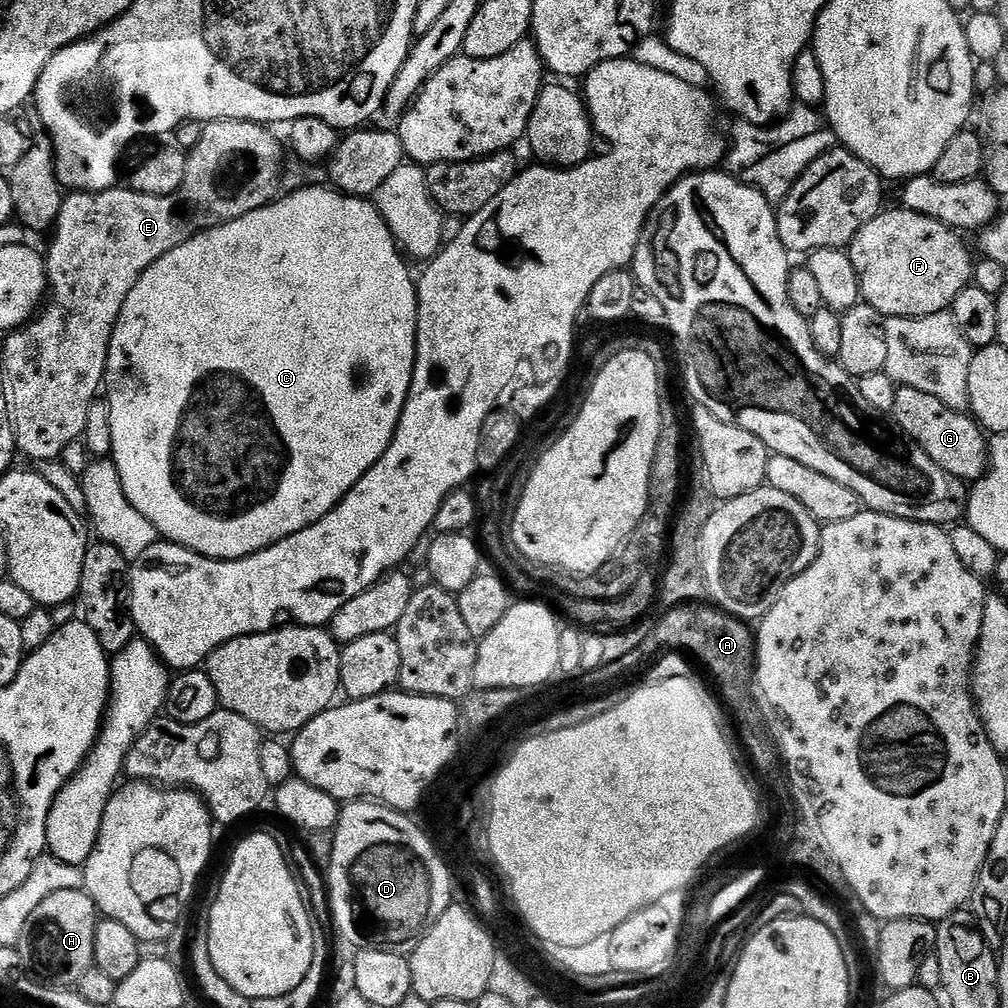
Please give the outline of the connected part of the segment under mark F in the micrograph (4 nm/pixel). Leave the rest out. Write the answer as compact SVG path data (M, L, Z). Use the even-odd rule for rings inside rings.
M896 206L893 212L881 211L879 216L875 216L858 230L846 249L858 274L863 303L878 310L885 318L929 316L949 311L954 298L958 298L958 294L962 294L962 290L973 283L974 256L968 253L967 246L956 236L959 235L942 222L903 206Z

